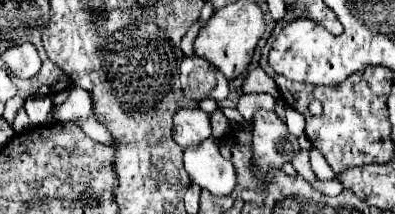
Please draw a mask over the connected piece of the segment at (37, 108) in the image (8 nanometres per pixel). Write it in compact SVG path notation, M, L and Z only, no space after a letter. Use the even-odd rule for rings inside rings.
M30 97L30 99L26 99L24 107L26 107L26 113L28 113L32 125L43 125L46 122L50 105L52 105L52 101L48 97Z

